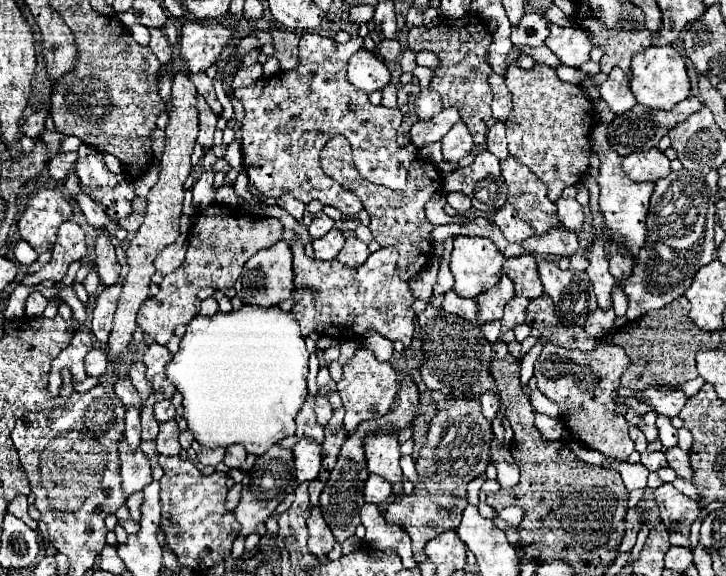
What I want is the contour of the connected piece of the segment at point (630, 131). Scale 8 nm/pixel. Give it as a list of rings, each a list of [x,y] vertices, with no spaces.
[[[688,97],[682,103],[678,103],[674,109],[670,111],[662,111],[662,109],[646,109],[642,105],[634,105],[630,111],[626,111],[624,115],[614,117],[614,121],[608,125],[608,141],[612,145],[612,149],[618,155],[630,155],[630,153],[640,153],[646,151],[650,147],[656,147],[658,141],[680,121],[684,121],[688,115],[696,113],[700,109],[700,101],[696,97]]]

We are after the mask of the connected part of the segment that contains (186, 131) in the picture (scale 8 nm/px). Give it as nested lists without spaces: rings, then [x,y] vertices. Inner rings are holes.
[[[178,71],[174,75],[172,83],[172,97],[170,97],[174,111],[168,115],[168,125],[166,125],[166,147],[164,155],[160,159],[160,177],[158,183],[150,189],[148,193],[148,207],[146,207],[146,219],[138,233],[134,235],[130,247],[126,249],[126,261],[128,261],[128,275],[122,285],[122,297],[118,301],[116,313],[114,313],[114,327],[108,339],[108,357],[110,359],[120,359],[130,351],[130,341],[132,333],[136,329],[136,313],[138,307],[142,305],[144,299],[150,297],[150,279],[156,273],[154,269],[154,259],[156,255],[170,243],[176,241],[180,235],[180,213],[182,213],[182,201],[184,201],[184,181],[192,171],[190,155],[198,137],[198,111],[196,111],[196,89],[188,75]]]

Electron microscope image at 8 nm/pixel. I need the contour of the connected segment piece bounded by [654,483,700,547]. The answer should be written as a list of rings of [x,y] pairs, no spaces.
[[[664,483],[654,491],[654,499],[660,509],[660,521],[670,533],[670,543],[688,547],[688,533],[696,521],[700,507],[696,501],[674,489],[672,483]]]

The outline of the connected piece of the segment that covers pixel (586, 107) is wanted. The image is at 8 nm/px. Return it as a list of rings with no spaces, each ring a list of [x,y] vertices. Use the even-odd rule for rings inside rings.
[[[512,63],[508,67],[508,73],[504,75],[504,81],[514,97],[514,107],[506,119],[506,137],[508,137],[510,155],[516,161],[522,161],[548,187],[548,199],[556,201],[562,189],[576,185],[588,169],[588,157],[592,153],[588,141],[590,127],[596,123],[596,113],[592,111],[592,103],[584,97],[580,85],[570,85],[560,81],[556,71],[548,65],[534,63],[532,69],[522,69],[516,63]]]

